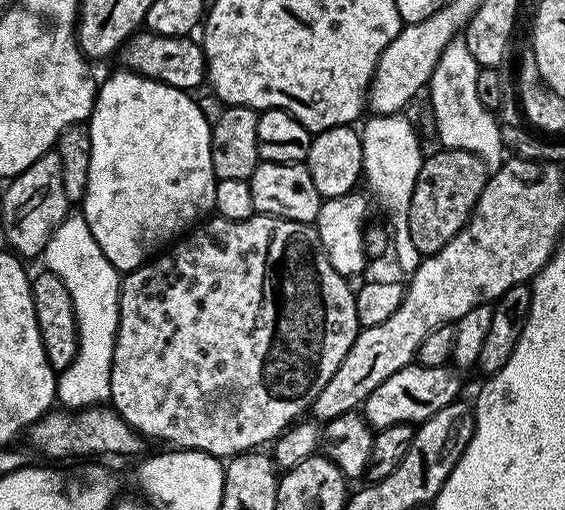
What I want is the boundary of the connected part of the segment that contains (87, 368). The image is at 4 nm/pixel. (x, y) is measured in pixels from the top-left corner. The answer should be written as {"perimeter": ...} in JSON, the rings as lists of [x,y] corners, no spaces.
{"perimeter":[[[72,211],[64,222],[52,232],[50,243],[46,243],[42,254],[47,272],[58,275],[70,291],[74,303],[74,315],[78,323],[80,346],[74,363],[56,379],[56,401],[70,410],[100,407],[110,398],[110,371],[118,327],[120,310],[120,283],[122,274],[102,255],[102,247],[90,235],[83,212]]]}

